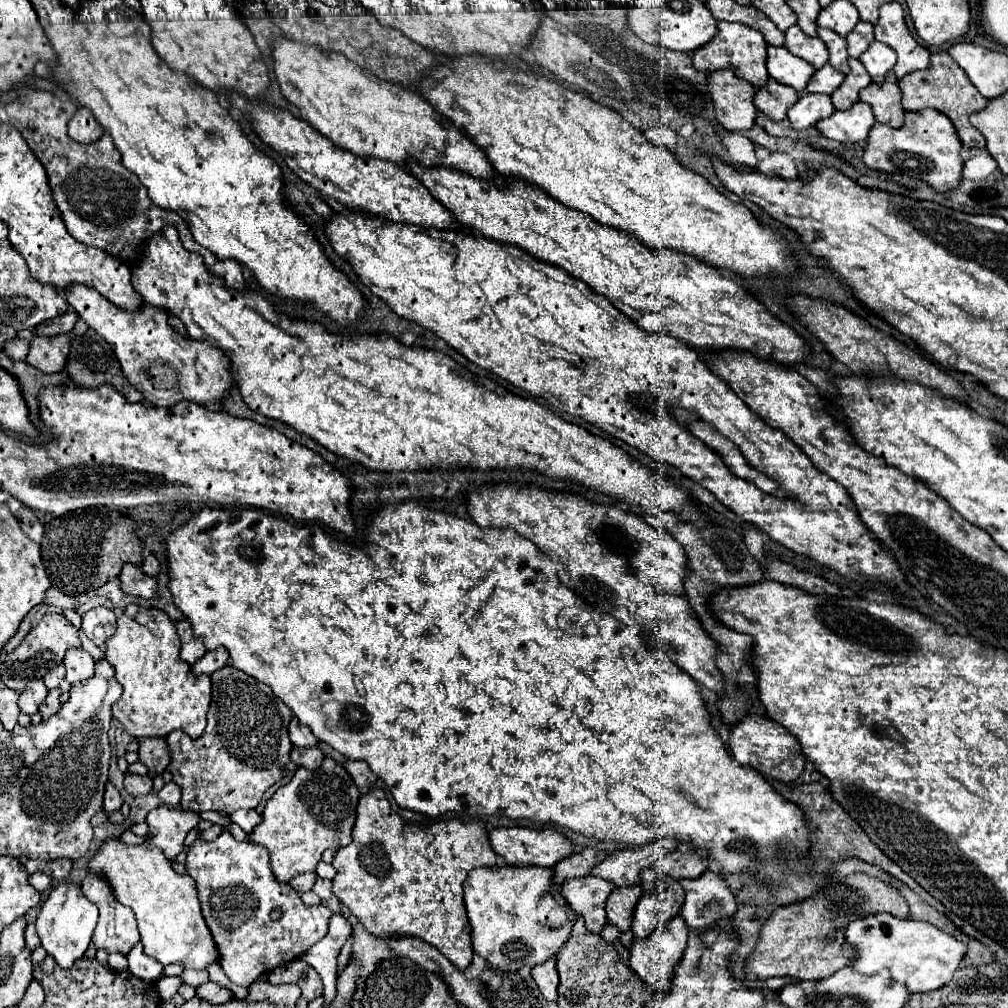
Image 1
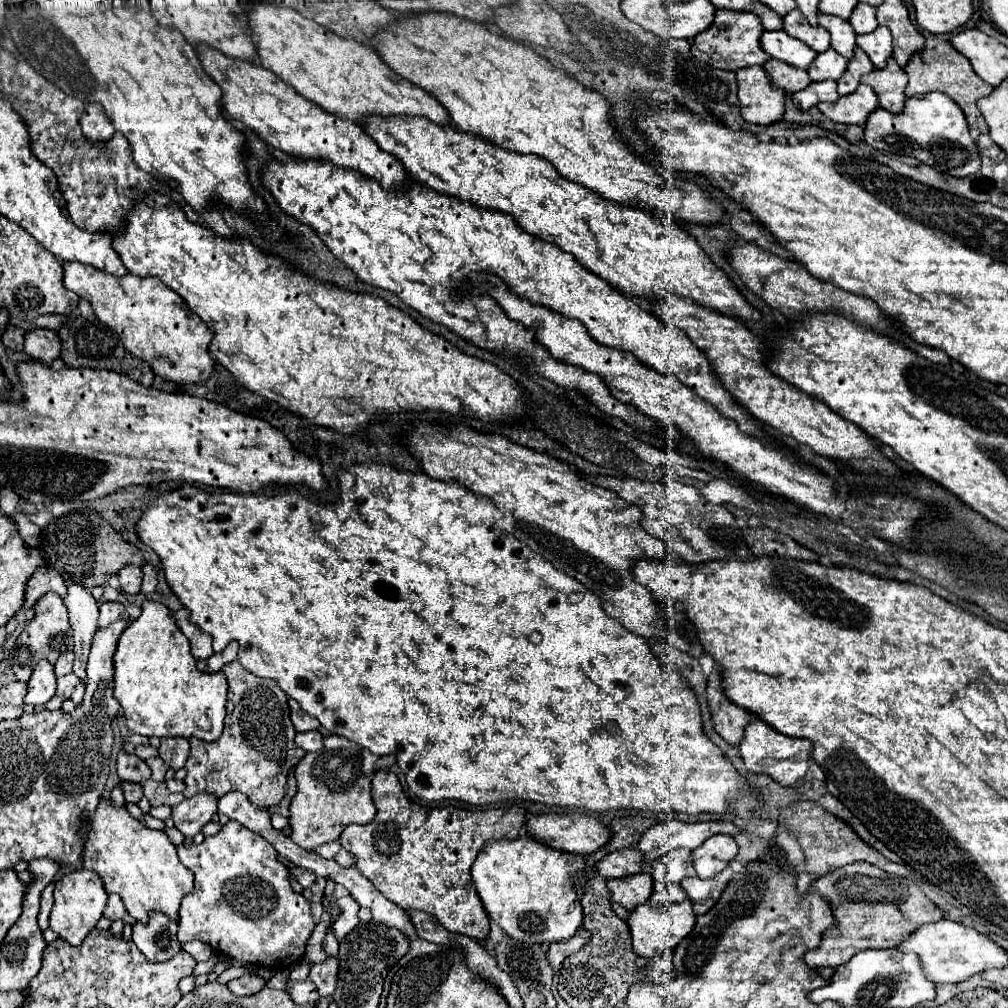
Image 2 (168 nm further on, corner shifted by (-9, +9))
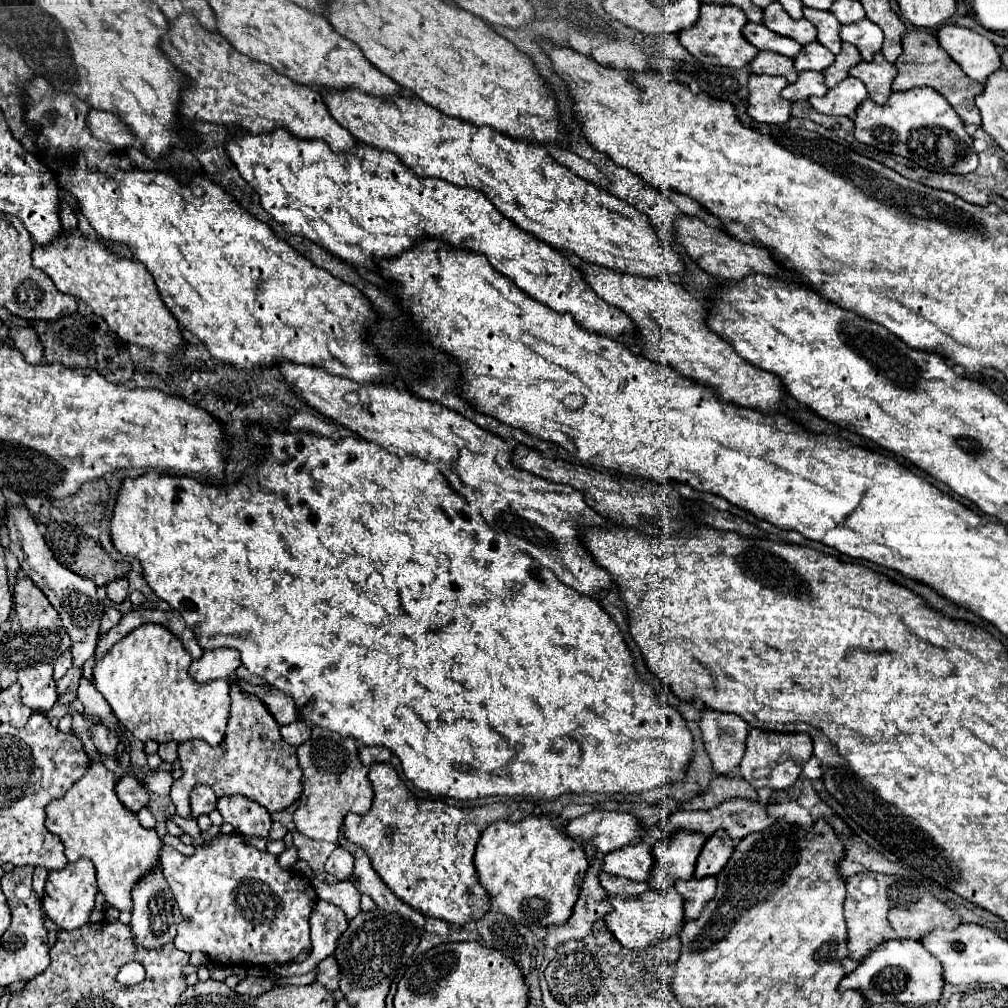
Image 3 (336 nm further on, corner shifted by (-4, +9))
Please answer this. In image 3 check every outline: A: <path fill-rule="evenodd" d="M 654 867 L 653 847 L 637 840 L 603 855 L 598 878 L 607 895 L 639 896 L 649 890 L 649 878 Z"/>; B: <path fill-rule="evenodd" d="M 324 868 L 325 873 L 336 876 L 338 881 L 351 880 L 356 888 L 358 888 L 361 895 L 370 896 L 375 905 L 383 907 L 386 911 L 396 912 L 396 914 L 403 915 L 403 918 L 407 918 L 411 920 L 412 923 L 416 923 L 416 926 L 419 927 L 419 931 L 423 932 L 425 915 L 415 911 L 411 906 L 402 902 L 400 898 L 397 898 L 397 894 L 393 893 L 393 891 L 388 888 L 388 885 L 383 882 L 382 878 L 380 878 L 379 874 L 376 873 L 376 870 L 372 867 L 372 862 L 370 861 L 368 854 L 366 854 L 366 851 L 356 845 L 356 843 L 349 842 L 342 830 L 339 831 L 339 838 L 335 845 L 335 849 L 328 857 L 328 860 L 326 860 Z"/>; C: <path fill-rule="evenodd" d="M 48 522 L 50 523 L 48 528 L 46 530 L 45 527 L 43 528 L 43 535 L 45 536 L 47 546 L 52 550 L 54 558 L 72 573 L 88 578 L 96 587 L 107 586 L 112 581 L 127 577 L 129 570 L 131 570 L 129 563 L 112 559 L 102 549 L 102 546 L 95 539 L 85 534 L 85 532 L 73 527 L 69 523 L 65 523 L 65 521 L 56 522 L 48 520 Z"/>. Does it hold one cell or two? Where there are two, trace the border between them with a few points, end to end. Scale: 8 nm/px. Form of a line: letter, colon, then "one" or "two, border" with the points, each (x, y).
A: two, border (602, 871), (625, 877), (648, 883)
B: two, border (336, 844), (341, 845), (352, 857), (353, 870), (351, 879)
C: one

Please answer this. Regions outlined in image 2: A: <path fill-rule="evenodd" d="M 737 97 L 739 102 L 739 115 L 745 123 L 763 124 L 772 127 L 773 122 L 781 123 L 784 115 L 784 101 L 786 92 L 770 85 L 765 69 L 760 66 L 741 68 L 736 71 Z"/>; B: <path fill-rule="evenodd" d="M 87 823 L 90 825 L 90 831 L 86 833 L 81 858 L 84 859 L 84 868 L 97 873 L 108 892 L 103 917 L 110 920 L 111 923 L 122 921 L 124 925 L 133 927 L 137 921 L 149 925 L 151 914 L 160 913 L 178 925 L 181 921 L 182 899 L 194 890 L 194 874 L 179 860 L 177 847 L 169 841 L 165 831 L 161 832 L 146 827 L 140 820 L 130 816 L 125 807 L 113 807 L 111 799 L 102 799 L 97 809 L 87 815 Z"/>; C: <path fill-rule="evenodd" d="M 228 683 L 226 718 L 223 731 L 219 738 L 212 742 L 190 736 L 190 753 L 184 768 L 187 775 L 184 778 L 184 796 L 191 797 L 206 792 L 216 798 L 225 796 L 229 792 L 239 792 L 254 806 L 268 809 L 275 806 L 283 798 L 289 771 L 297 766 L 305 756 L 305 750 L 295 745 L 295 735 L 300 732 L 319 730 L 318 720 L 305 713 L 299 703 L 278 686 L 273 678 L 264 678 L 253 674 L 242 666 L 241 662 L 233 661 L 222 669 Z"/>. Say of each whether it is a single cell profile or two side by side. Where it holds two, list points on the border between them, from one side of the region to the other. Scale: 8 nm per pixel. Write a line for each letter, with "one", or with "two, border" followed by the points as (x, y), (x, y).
A: one
B: two, border (108, 893), (114, 892), (122, 900), (127, 911), (137, 920)
C: two, border (288, 697), (290, 721), (298, 732)

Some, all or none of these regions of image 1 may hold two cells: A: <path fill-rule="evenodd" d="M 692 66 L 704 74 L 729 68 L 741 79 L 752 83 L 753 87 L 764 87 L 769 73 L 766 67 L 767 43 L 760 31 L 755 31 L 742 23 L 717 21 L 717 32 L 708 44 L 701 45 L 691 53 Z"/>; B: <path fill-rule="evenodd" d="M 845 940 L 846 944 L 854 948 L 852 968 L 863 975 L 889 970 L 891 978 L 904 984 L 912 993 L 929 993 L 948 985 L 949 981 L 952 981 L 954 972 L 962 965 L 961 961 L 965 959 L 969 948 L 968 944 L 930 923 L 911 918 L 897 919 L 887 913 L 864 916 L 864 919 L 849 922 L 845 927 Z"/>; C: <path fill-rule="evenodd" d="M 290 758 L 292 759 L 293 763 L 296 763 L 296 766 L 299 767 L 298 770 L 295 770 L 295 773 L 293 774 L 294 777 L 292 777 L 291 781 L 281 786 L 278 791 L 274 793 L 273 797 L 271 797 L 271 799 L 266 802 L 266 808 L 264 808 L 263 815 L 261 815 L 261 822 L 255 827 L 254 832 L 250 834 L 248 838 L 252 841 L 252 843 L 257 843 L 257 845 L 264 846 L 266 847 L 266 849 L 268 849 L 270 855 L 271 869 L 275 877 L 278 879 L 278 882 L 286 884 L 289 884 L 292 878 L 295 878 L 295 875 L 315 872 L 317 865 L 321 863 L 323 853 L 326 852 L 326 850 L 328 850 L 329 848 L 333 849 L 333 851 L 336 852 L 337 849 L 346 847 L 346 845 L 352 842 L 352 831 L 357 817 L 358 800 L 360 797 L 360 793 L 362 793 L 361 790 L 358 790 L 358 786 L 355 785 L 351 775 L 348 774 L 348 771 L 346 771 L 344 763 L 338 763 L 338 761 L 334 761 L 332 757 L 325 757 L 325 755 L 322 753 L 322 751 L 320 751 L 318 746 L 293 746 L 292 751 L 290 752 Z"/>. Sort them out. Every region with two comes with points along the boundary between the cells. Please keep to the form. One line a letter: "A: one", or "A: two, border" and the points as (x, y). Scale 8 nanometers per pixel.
A: one
B: one
C: two, border (326, 757), (316, 768), (299, 767)

